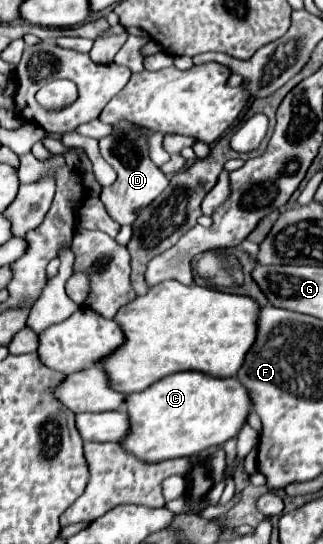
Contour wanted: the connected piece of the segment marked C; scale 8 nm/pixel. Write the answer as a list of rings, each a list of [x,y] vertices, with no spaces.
[[[179,372],[179,374],[173,374],[173,376],[165,376],[157,384],[151,384],[145,392],[129,394],[125,398],[125,404],[127,404],[127,416],[129,416],[129,436],[125,436],[125,440],[121,440],[119,444],[121,444],[121,448],[129,448],[129,452],[133,452],[133,456],[141,456],[141,460],[149,460],[149,462],[153,462],[153,460],[171,460],[173,456],[195,456],[195,454],[203,452],[209,446],[225,444],[229,438],[237,436],[237,432],[245,424],[245,418],[247,418],[249,408],[251,408],[247,392],[245,392],[245,388],[241,386],[241,382],[237,378],[211,378],[211,376],[201,374],[201,372]]]

